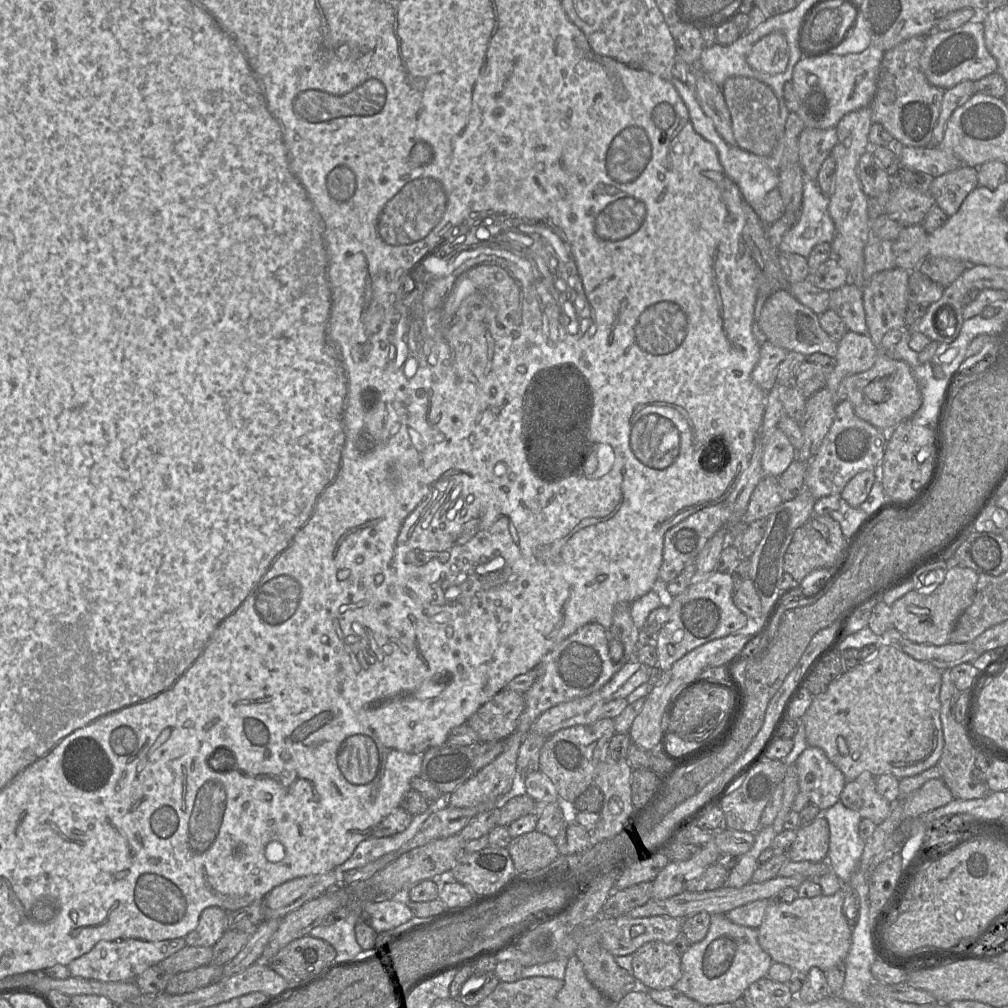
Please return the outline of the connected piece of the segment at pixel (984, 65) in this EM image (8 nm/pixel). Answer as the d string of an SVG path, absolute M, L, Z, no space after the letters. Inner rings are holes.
M969 21L954 30L935 30L927 35L920 68L931 85L947 90L962 81L978 81L997 72L998 63L986 48L984 24Z

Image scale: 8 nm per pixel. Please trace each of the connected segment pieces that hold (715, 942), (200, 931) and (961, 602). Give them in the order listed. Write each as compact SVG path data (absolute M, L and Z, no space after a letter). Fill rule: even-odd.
M726 914L711 915L705 938L691 944L681 956L682 977L674 988L703 1007L734 1003L753 982L767 976L773 963L759 944L757 929L735 924Z
M219 907L206 908L195 930L185 936L189 946L213 947L227 931L227 911Z
M957 565L948 570L944 581L931 594L909 591L891 606L894 628L917 644L948 644L959 617L973 601L977 581L978 574L974 570Z

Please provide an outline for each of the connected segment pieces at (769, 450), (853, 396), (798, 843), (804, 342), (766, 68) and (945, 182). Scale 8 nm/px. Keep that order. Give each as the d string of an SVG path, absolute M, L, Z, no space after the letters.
M779 429L771 430L762 457L763 476L779 477L796 459L797 451Z
M879 353L874 365L867 371L850 375L843 380L844 397L862 420L889 432L904 420L910 419L922 405L922 394L910 366L895 359L891 353Z
M822 813L810 824L802 825L796 830L796 839L788 852L789 858L793 862L827 861L829 841L829 826Z
M789 290L773 291L769 295L762 307L758 324L767 341L787 352L798 352L804 356L822 353L832 358L836 357L838 343L821 328L819 316L801 304Z
M773 32L757 41L747 56L748 64L757 71L779 74L786 70L790 49L785 36Z
M960 166L930 180L929 193L948 217L959 210L967 195L978 186L977 173L977 168Z

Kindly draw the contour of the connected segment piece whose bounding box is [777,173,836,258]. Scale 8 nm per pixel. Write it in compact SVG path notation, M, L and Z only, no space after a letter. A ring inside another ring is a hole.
M803 175L803 196L798 221L784 234L777 246L778 252L795 253L808 258L813 247L822 242L831 242L835 225L828 206L830 196L824 194L817 181Z

